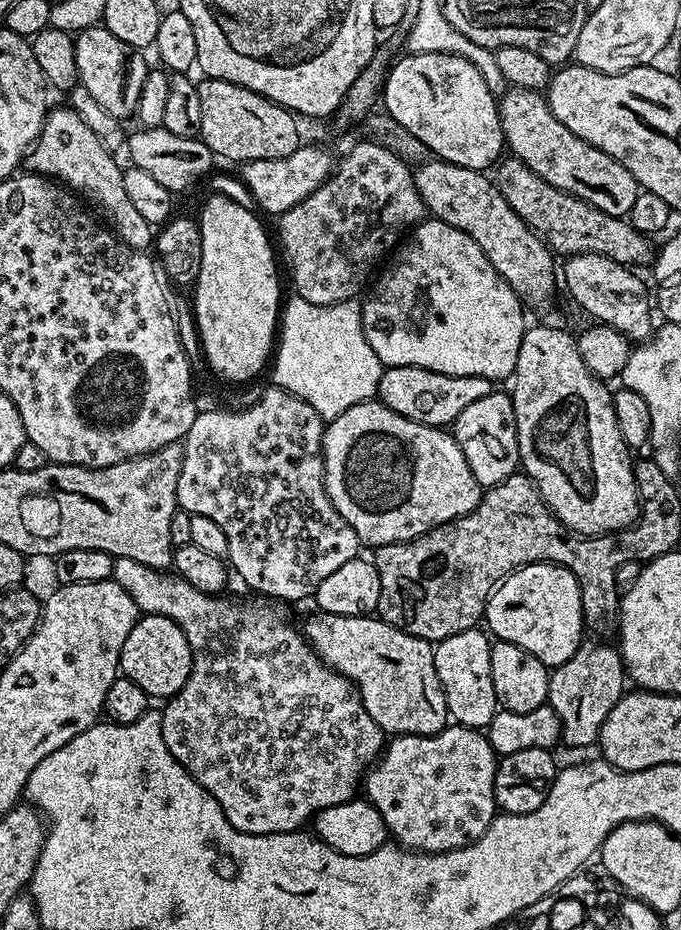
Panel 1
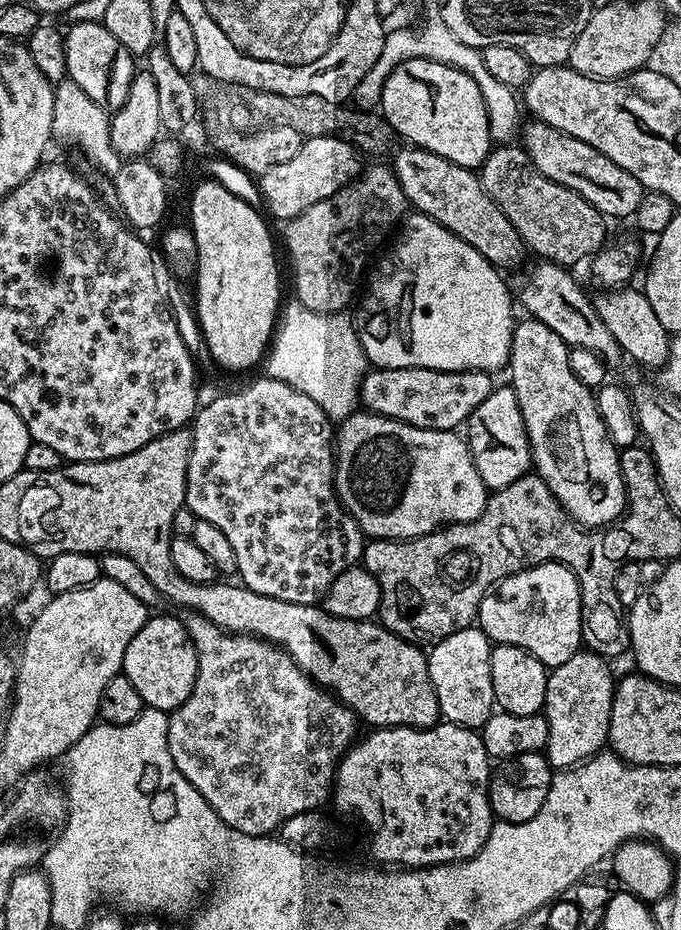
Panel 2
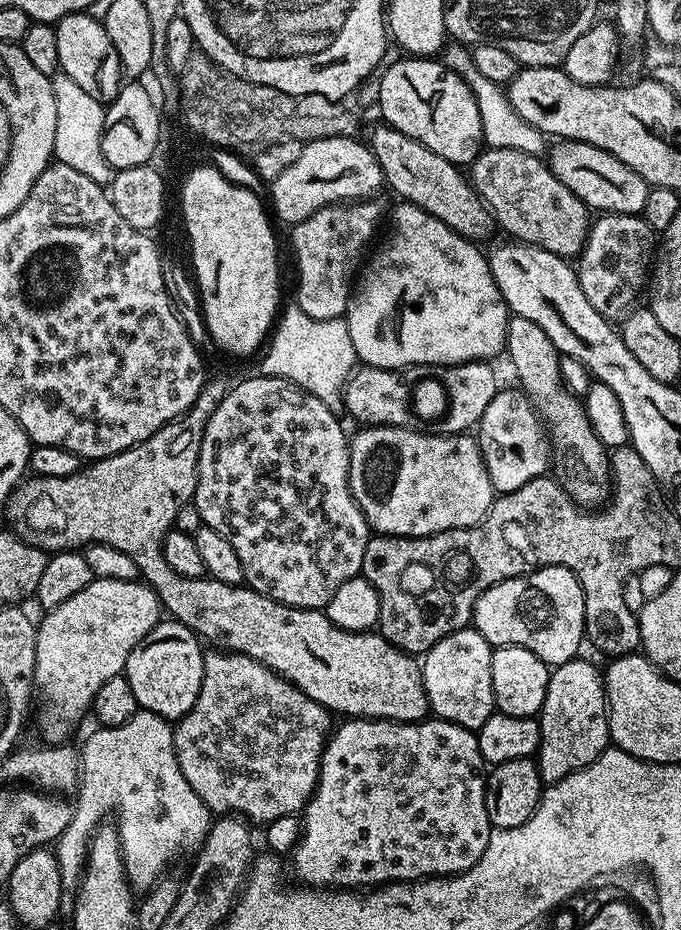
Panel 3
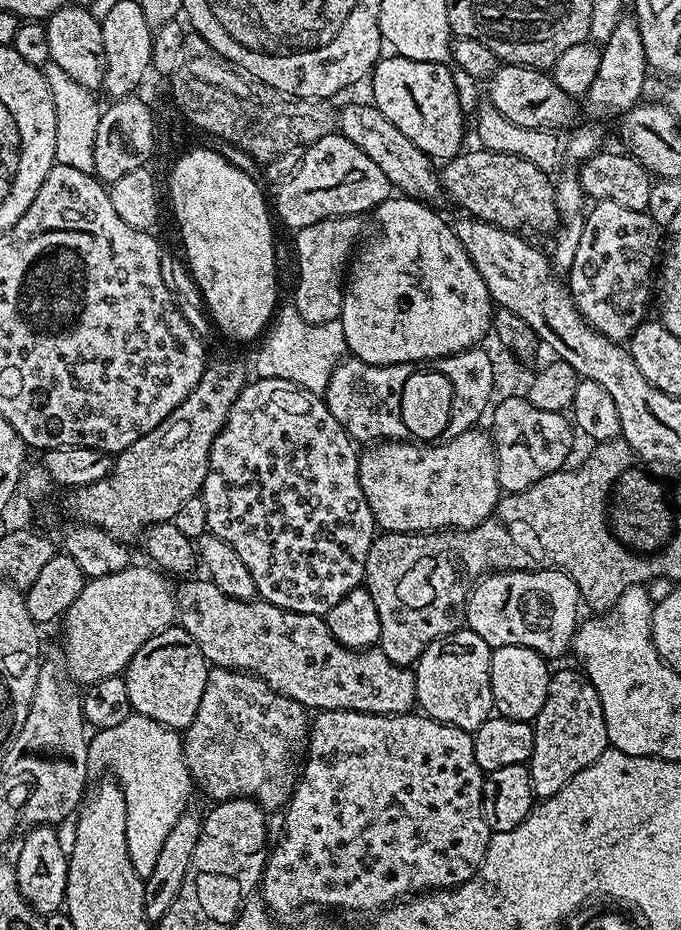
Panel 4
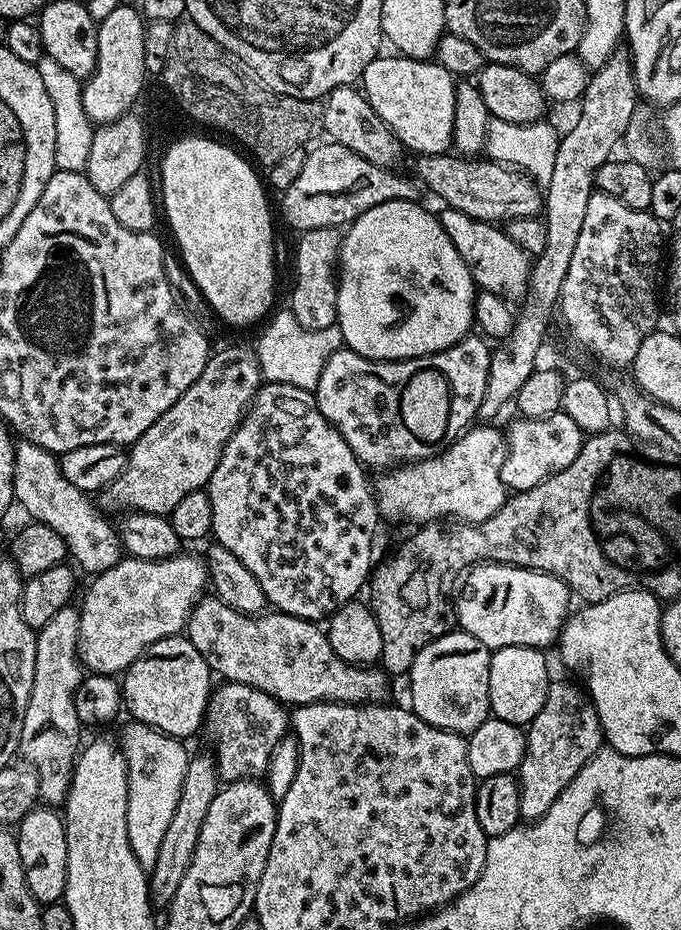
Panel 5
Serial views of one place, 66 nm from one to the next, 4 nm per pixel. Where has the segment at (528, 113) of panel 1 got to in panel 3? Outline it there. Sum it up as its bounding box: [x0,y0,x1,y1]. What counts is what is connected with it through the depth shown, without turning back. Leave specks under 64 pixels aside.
[546,140,649,216]

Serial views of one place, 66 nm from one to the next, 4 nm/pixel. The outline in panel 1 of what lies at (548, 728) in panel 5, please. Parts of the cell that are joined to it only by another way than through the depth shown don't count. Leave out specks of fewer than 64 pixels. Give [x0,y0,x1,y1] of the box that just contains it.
[547,639,626,748]

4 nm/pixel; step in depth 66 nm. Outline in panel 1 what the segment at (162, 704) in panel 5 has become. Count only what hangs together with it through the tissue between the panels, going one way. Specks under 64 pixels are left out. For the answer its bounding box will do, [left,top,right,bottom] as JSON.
[120,615,192,698]

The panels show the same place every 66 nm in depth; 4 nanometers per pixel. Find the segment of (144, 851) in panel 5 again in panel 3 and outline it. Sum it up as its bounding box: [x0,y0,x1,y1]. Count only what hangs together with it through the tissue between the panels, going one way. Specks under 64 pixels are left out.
[54,710,214,890]

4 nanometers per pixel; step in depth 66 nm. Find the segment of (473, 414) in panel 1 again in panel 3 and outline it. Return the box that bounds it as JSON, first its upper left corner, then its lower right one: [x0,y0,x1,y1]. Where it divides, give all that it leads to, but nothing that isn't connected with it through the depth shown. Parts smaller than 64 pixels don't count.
[474,387,550,492]

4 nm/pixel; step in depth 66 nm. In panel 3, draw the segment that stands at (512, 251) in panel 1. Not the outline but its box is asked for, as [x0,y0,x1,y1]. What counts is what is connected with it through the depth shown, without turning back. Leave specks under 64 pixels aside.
[366,122,494,242]

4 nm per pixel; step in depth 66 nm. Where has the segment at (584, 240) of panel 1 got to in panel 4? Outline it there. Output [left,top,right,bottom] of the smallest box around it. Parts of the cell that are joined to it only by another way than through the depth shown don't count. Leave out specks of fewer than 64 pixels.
[439,150,560,233]

